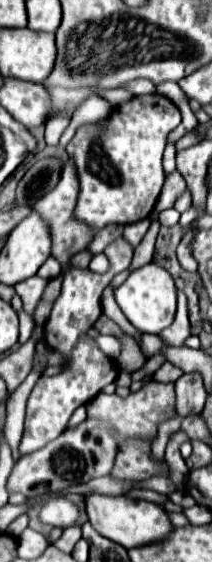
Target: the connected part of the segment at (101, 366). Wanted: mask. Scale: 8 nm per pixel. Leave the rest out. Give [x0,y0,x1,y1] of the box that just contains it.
[19,237,133,455]

